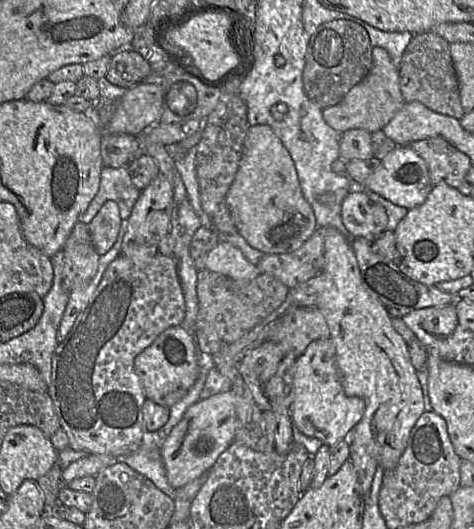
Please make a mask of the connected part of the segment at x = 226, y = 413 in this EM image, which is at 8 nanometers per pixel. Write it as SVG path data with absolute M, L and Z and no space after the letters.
M232 390L200 399L161 442L161 455L169 484L176 490L207 474L218 457L235 440L235 396Z

